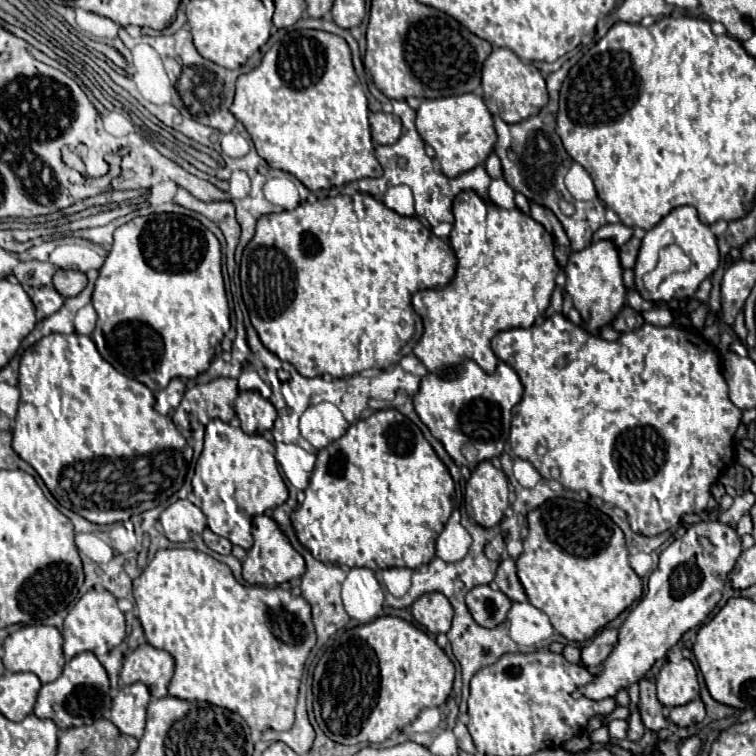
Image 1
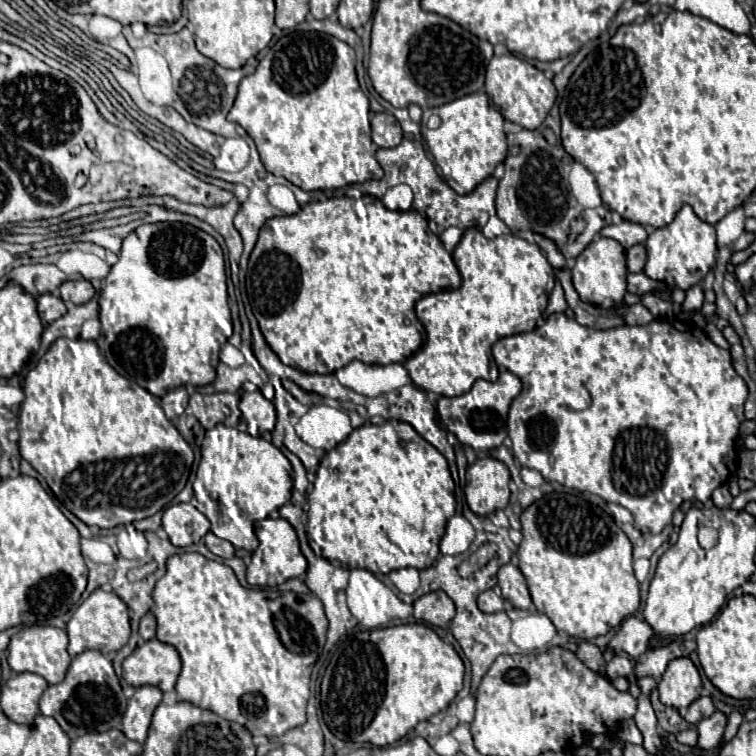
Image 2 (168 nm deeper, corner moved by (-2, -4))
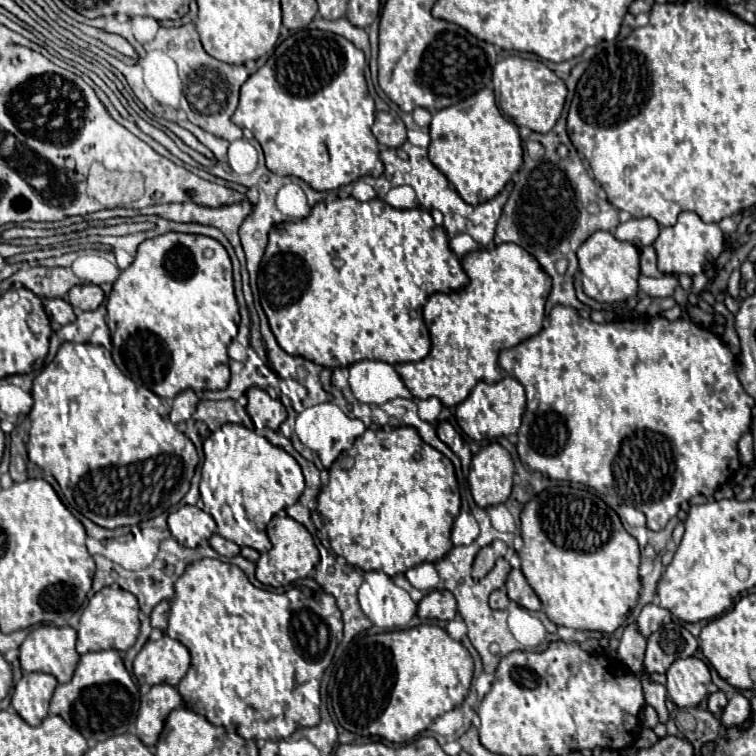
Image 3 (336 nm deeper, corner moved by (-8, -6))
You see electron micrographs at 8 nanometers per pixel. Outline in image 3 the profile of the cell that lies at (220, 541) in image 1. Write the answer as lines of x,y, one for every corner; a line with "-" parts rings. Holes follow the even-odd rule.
213,535
213,537
209,539
209,543
211,543
211,547
213,547
219,555
223,555
223,557
227,557
227,559
239,555
239,551
241,551
237,543
227,541
227,539
223,539
221,535

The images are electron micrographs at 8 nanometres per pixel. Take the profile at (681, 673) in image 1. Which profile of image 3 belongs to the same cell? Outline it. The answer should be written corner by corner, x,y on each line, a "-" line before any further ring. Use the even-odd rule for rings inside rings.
677,659
667,669
667,693
677,707
697,707
709,695
709,667
697,659

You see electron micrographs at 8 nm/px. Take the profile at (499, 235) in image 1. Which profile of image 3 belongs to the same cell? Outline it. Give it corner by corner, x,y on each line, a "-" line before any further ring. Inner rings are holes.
517,243
469,251
461,265
471,283
461,293
431,295
423,307
423,319
431,331
429,355
419,363
397,365
403,383
415,399
437,397
445,407
467,399
479,381
497,383
503,379
497,353
541,331
545,301
551,291
551,277

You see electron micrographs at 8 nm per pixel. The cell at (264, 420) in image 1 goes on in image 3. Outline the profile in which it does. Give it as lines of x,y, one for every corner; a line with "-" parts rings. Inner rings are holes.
251,387
247,391
247,413
255,423
255,429
261,431
265,427
279,429
279,425
287,419
287,411
279,399
271,399
265,389

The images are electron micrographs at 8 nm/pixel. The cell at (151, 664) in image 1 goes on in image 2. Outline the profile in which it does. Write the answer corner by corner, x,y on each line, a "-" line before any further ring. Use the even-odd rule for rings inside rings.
157,639
145,641
123,661
123,677
129,685
155,685
171,691
181,671
181,659
173,645

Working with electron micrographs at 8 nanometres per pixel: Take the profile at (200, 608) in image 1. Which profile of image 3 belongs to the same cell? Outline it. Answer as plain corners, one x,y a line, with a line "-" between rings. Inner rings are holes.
199,559
191,565
187,565
185,573
175,583
175,597
171,599
171,611
169,611
169,627
165,633
171,639
181,641
191,653
191,667
189,667
187,675
181,679
181,683
177,685
177,691
181,693
183,705
187,709
203,715
213,725
223,725
227,729
235,729
245,739
281,741
281,739
287,739
299,727
315,727
319,723
319,705
321,705
319,683
321,683
323,671
329,667
329,663
333,659
337,643
343,637
343,621
341,621
339,609
335,607
335,599
331,599
331,595
327,595
323,591
311,591
309,587
307,587
307,591
303,587
293,587
285,593
257,589
249,583
247,575
237,565
223,563
221,559

